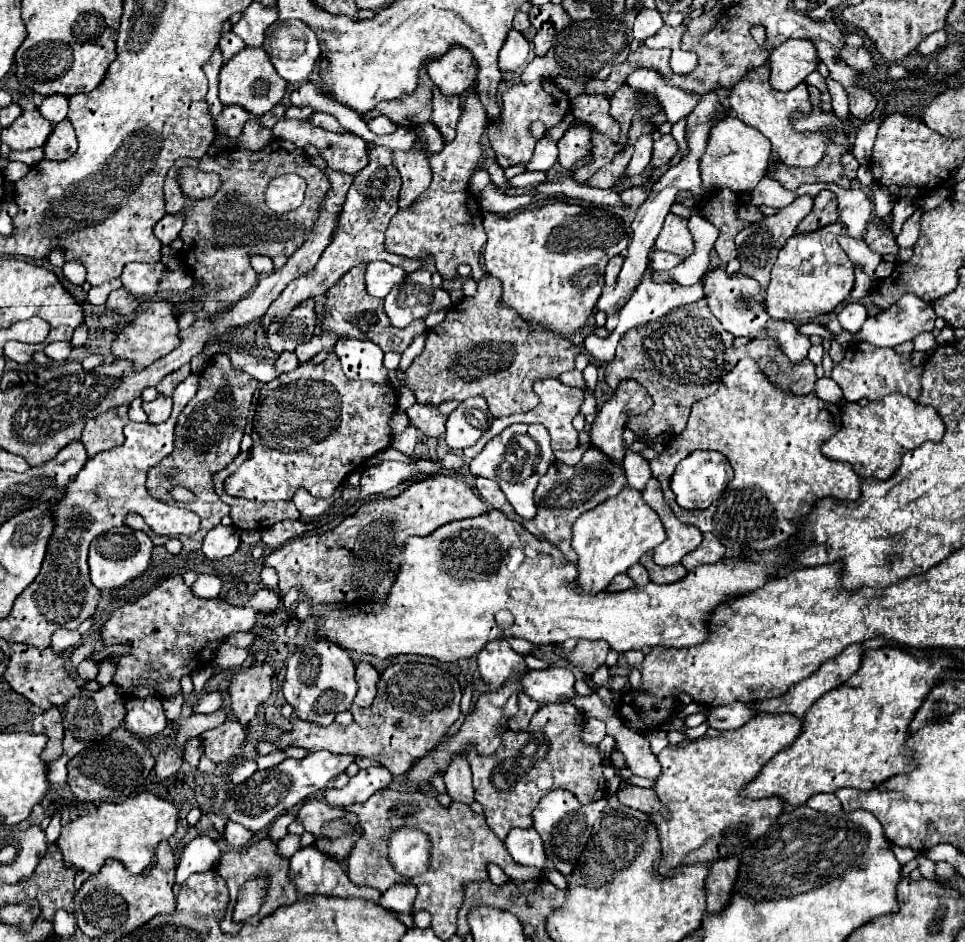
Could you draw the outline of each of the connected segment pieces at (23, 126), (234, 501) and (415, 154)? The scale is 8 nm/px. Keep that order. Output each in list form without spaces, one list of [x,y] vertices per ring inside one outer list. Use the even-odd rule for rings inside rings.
[[[22,97],[18,105],[22,107],[22,115],[10,127],[2,129],[2,143],[6,143],[12,151],[42,147],[54,129],[52,123],[48,123],[48,119],[38,113],[36,105],[30,99]]]
[[[240,453],[224,471],[216,473],[214,477],[214,487],[216,493],[224,499],[224,503],[228,503],[232,507],[232,525],[236,529],[268,529],[278,521],[284,519],[292,519],[298,521],[302,519],[300,511],[296,509],[296,505],[292,501],[272,501],[272,503],[258,503],[258,501],[250,501],[250,499],[240,499],[240,497],[230,497],[224,493],[224,481],[230,475],[230,471],[236,471],[250,453]]]
[[[416,143],[414,151],[394,151],[394,163],[402,175],[402,189],[398,199],[398,209],[404,211],[412,201],[428,189],[430,185],[430,167],[426,161],[426,151],[422,143]]]

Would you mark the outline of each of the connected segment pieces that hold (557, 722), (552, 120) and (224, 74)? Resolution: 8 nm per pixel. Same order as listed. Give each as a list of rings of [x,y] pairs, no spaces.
[[[558,703],[552,705],[550,711],[538,711],[532,717],[532,727],[528,727],[528,731],[506,731],[502,735],[504,747],[500,747],[496,759],[480,759],[476,751],[468,755],[476,801],[484,805],[486,821],[500,839],[506,839],[508,831],[514,827],[532,827],[532,811],[538,801],[558,787],[572,791],[584,805],[604,797],[606,777],[602,773],[602,755],[598,745],[584,743],[582,721],[586,719],[572,703]]]
[[[534,81],[534,83],[516,83],[502,95],[502,115],[498,123],[490,123],[488,137],[490,145],[498,153],[498,163],[502,167],[510,167],[516,163],[528,163],[534,155],[534,147],[540,141],[530,133],[530,125],[534,121],[542,121],[546,125],[546,133],[558,125],[564,115],[570,111],[570,99],[566,97],[566,109],[558,103],[558,91],[550,81]]]
[[[242,49],[236,53],[226,65],[222,65],[220,71],[220,101],[224,105],[240,105],[252,115],[264,115],[272,107],[276,107],[284,93],[286,93],[286,81],[276,75],[276,69],[272,67],[270,57],[264,49]]]

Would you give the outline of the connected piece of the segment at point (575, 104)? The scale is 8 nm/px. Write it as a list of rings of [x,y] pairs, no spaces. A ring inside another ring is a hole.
[[[578,95],[572,99],[572,115],[576,119],[582,119],[602,135],[606,135],[612,141],[618,141],[620,137],[620,125],[610,115],[610,97],[606,95]]]

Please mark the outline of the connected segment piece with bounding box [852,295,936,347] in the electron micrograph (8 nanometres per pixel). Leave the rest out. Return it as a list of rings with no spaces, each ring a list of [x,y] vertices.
[[[904,295],[898,303],[876,317],[868,317],[864,327],[852,334],[856,341],[868,341],[874,347],[896,347],[912,341],[922,331],[932,331],[936,313],[916,295]]]

